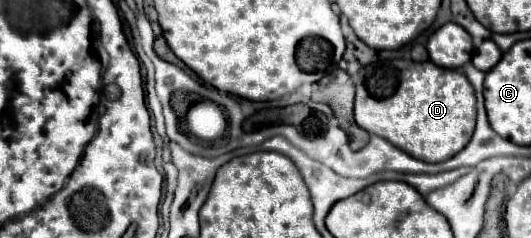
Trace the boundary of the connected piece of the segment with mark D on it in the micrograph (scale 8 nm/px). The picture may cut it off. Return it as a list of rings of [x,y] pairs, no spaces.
[[[383,60],[363,66],[355,76],[355,122],[371,134],[389,140],[393,146],[405,150],[423,162],[449,160],[461,152],[475,130],[475,88],[459,70],[447,70],[433,62],[413,60]]]

